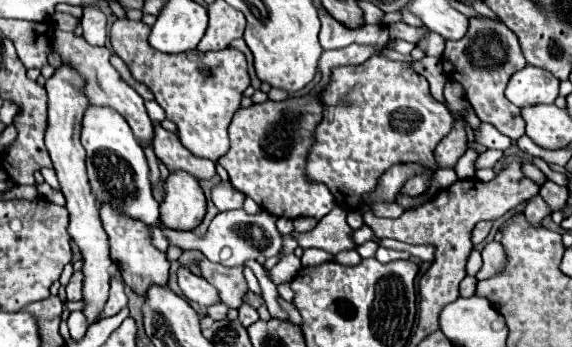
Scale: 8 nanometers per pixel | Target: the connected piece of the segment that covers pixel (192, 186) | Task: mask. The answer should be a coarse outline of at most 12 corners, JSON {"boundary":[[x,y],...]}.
{"boundary":[[172,172],[164,184],[160,220],[194,230],[206,214],[198,180]]}

